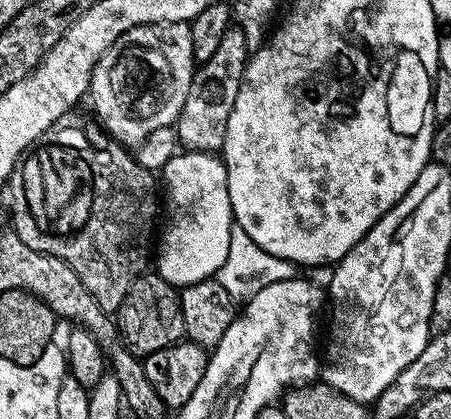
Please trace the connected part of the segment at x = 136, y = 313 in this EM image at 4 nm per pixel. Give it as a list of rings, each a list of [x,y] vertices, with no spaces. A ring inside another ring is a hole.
[[[147,271],[133,281],[125,303],[118,311],[118,322],[126,350],[139,359],[145,359],[166,346],[177,344],[186,334],[179,290],[154,271]]]

